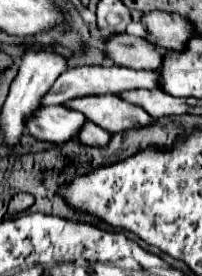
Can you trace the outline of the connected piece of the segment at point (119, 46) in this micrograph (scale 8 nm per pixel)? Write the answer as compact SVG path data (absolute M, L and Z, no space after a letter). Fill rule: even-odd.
M118 34L108 38L106 46L106 56L116 66L126 66L134 70L158 70L162 66L162 54L146 38Z

